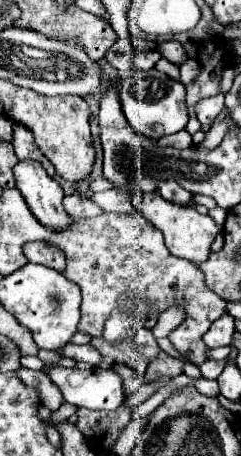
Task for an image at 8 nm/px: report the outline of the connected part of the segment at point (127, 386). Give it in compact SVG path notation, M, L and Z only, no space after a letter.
M93 337L91 345L95 345L101 355L105 357L101 367L115 369L123 377L123 389L127 393L135 393L139 387L145 385L143 375L147 371L145 357L133 349L133 339L121 341L119 345L109 345L103 341L103 337Z

